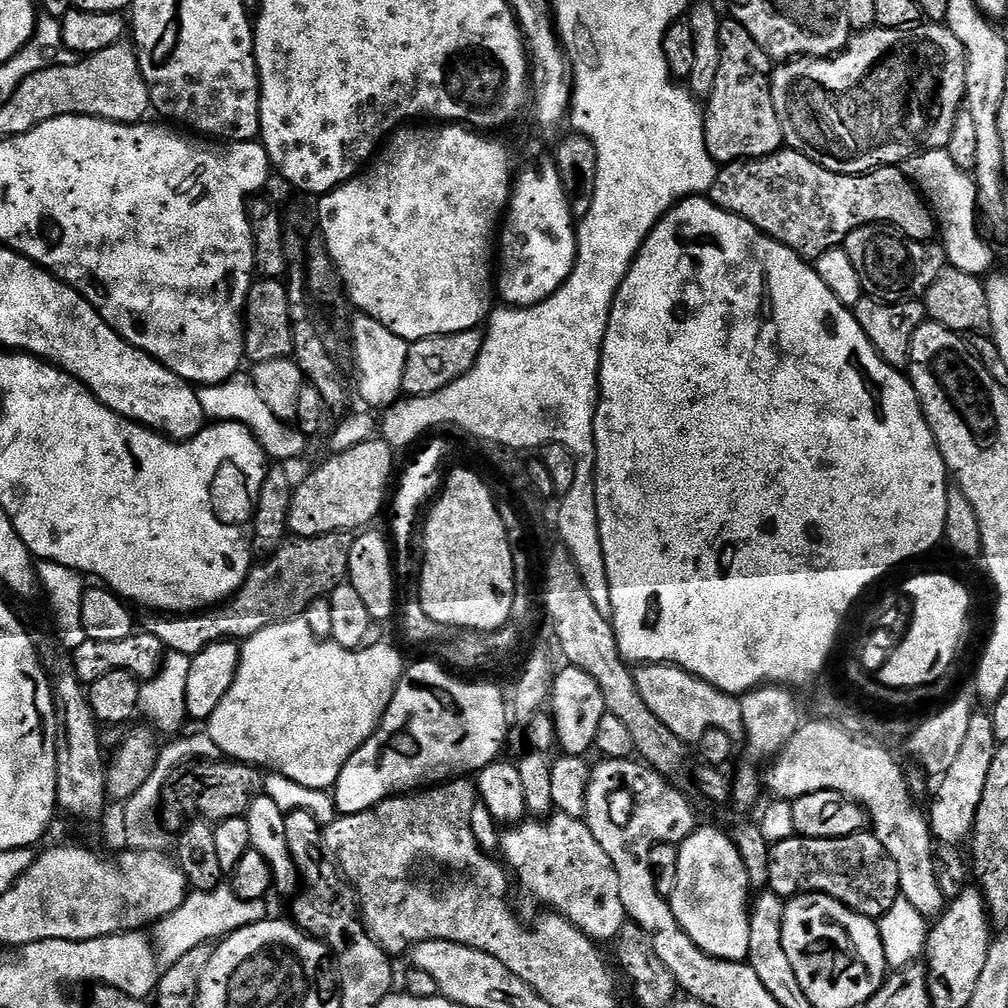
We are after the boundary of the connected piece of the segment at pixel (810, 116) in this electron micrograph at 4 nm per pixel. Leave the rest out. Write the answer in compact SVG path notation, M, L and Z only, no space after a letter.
M921 22L914 28L882 28L873 26L857 31L849 39L848 47L843 52L827 58L801 56L777 63L772 69L772 97L774 114L778 114L778 123L782 126L785 145L798 154L806 154L818 166L838 174L860 176L863 172L872 172L875 168L900 166L905 160L925 150L944 150L950 142L954 130L954 118L962 110L964 91L966 90L966 54L962 42L954 38L951 30L940 22Z

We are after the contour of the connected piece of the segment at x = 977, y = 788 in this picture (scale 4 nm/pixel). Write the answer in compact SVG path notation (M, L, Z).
M973 711L970 718L970 730L966 730L966 738L958 749L958 755L950 770L939 777L936 797L932 800L932 812L927 813L928 822L932 825L932 835L940 844L963 845L972 835L972 827L976 825L978 806L982 802L982 790L986 790L986 778L990 778L990 766L994 762L994 754L998 741L994 738L994 722L987 711Z

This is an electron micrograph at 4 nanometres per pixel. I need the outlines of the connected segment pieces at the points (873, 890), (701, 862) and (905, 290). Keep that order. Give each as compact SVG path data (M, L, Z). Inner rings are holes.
M861 830L842 839L792 837L770 846L769 891L781 898L801 892L820 892L842 902L864 917L879 920L900 895L898 864L875 833Z
M697 827L678 848L678 882L671 889L674 918L706 954L720 960L747 961L750 950L750 885L746 866L727 831Z
M867 224L854 230L845 238L842 247L850 254L854 270L858 270L865 296L888 304L921 299L946 267L943 243L915 240L887 224Z

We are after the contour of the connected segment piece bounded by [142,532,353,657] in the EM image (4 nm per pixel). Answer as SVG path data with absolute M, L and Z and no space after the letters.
M331 532L314 538L292 538L280 545L278 551L261 559L259 563L248 569L248 576L242 586L227 602L213 606L195 614L148 614L142 624L143 631L154 634L158 642L162 642L168 652L177 652L194 657L206 646L216 644L220 640L243 642L258 630L266 630L266 626L274 626L278 622L295 620L303 617L304 611L315 602L331 596L339 584L348 580L348 563L353 537L346 532Z

